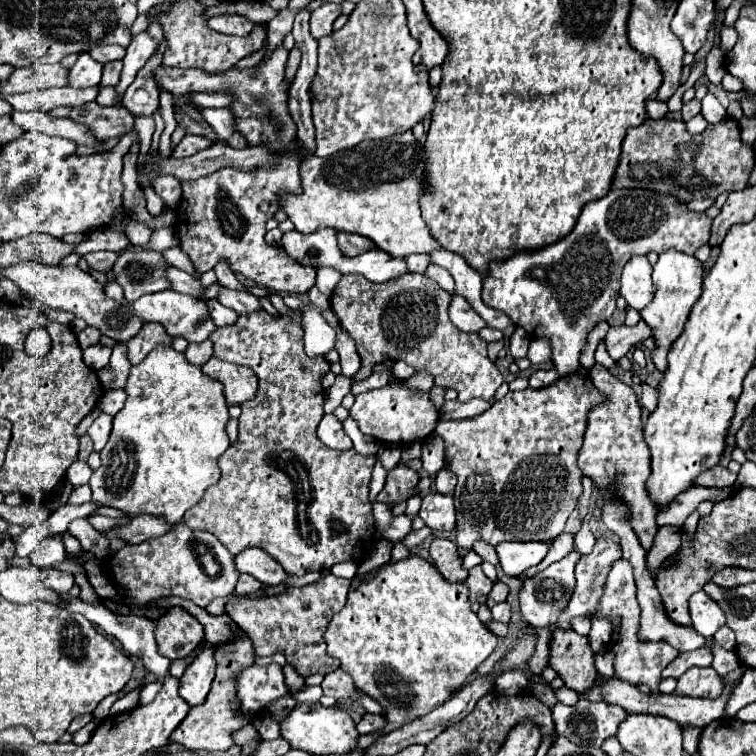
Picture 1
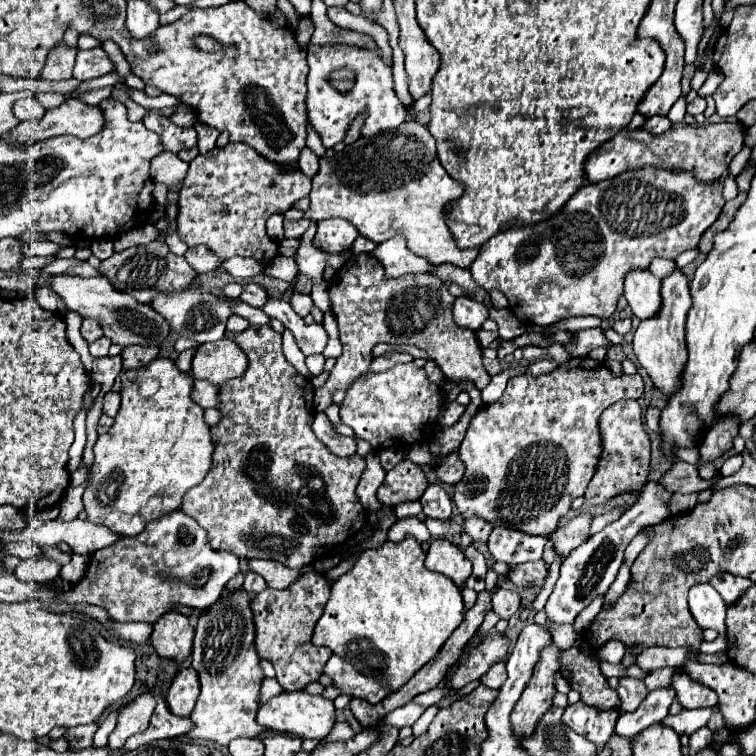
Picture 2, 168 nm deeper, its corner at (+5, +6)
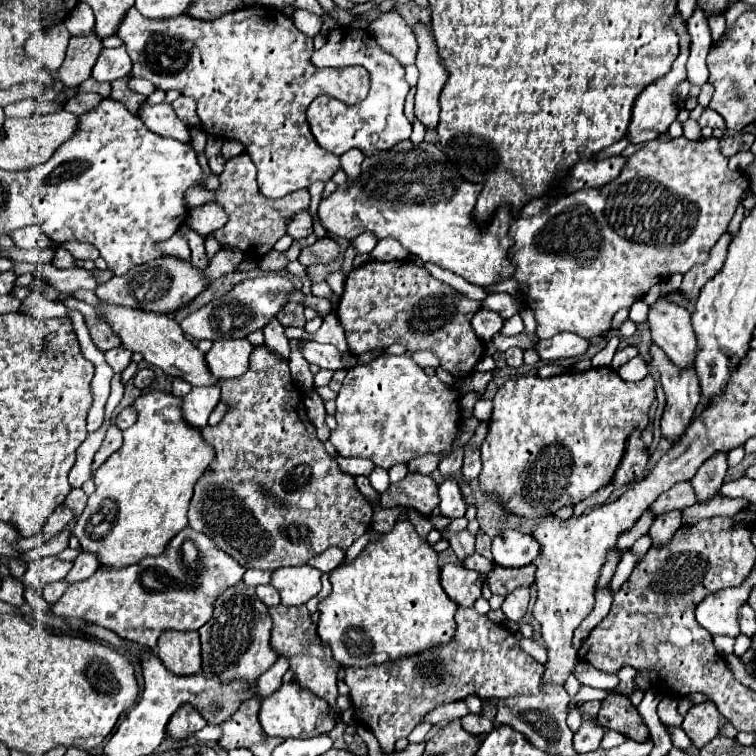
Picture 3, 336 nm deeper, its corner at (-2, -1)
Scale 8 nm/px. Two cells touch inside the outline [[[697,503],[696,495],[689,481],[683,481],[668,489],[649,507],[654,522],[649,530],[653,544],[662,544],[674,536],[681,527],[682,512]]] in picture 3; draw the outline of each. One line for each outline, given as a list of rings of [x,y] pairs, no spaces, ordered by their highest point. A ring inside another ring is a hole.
[[[683,481],[660,495],[659,499],[656,499],[649,507],[649,511],[656,518],[667,511],[673,511],[673,509],[684,510],[695,505],[695,503],[697,503],[697,499],[692,485],[689,481]]]
[[[673,509],[654,519],[649,530],[653,544],[662,544],[674,536],[674,532],[681,527],[683,510]]]

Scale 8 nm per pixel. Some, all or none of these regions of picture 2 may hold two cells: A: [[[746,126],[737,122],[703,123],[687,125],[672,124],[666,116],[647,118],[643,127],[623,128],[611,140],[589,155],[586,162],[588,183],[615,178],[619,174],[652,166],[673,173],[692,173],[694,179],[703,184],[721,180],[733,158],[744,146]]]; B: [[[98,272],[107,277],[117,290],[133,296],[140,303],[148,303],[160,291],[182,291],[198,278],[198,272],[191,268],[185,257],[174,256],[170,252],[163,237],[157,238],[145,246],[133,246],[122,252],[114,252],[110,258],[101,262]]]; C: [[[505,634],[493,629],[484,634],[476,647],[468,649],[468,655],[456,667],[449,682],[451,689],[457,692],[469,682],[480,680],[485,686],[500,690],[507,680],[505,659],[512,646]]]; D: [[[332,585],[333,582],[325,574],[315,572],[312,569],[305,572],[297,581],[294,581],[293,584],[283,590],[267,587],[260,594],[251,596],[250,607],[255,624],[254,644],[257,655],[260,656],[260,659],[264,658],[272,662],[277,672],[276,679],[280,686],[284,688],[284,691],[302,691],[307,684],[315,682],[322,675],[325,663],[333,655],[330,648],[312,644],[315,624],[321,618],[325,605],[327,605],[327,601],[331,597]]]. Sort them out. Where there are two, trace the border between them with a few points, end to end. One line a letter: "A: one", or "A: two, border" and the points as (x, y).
A: two, border (672, 124), (660, 133), (654, 133), (641, 127)
B: one
C: two, border (504, 660), (497, 661), (480, 679)
D: one

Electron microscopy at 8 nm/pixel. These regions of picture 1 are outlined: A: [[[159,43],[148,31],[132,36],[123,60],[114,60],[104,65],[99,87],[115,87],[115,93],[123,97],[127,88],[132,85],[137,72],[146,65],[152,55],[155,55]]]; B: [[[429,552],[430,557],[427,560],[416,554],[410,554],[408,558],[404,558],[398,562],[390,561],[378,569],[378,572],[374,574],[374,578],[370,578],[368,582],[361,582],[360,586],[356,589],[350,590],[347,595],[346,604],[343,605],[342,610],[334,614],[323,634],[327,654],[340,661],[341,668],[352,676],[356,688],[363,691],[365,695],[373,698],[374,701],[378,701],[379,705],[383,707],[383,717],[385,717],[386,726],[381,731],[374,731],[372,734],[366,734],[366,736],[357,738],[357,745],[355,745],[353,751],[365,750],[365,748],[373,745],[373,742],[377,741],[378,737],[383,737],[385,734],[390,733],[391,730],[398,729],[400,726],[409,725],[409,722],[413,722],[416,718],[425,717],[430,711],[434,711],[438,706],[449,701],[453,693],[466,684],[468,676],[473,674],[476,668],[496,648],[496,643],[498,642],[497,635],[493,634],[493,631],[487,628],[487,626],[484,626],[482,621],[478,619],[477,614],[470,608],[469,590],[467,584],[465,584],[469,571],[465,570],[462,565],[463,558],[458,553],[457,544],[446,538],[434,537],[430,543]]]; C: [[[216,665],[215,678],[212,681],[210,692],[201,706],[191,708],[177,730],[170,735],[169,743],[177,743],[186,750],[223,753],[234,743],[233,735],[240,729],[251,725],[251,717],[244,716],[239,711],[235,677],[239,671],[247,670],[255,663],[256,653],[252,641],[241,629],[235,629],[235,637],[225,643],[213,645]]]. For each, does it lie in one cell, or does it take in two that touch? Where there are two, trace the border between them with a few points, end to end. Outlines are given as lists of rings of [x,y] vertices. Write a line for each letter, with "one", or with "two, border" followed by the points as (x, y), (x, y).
A: two, border (123, 60), (118, 83), (114, 86)
B: two, border (429, 559), (435, 569), (448, 581), (464, 581)
C: one

